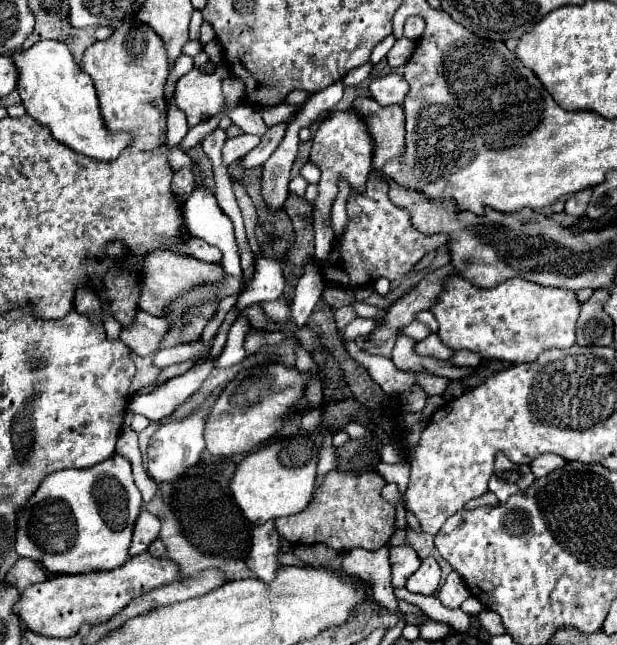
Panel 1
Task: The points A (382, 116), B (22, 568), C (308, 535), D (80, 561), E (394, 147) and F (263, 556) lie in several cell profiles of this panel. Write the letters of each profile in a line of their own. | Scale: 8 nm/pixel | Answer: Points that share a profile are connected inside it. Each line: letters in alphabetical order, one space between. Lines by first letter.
A E
B
C
D
F

